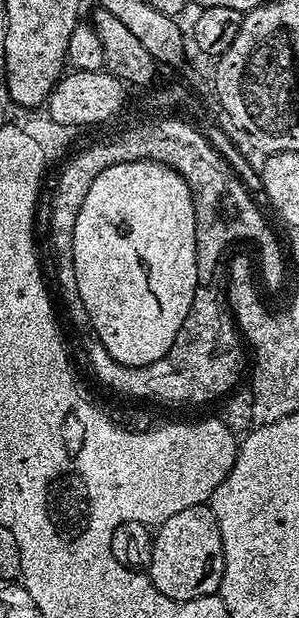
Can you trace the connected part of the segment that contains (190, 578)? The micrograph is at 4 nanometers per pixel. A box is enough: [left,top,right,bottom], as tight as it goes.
[148,503,224,601]

